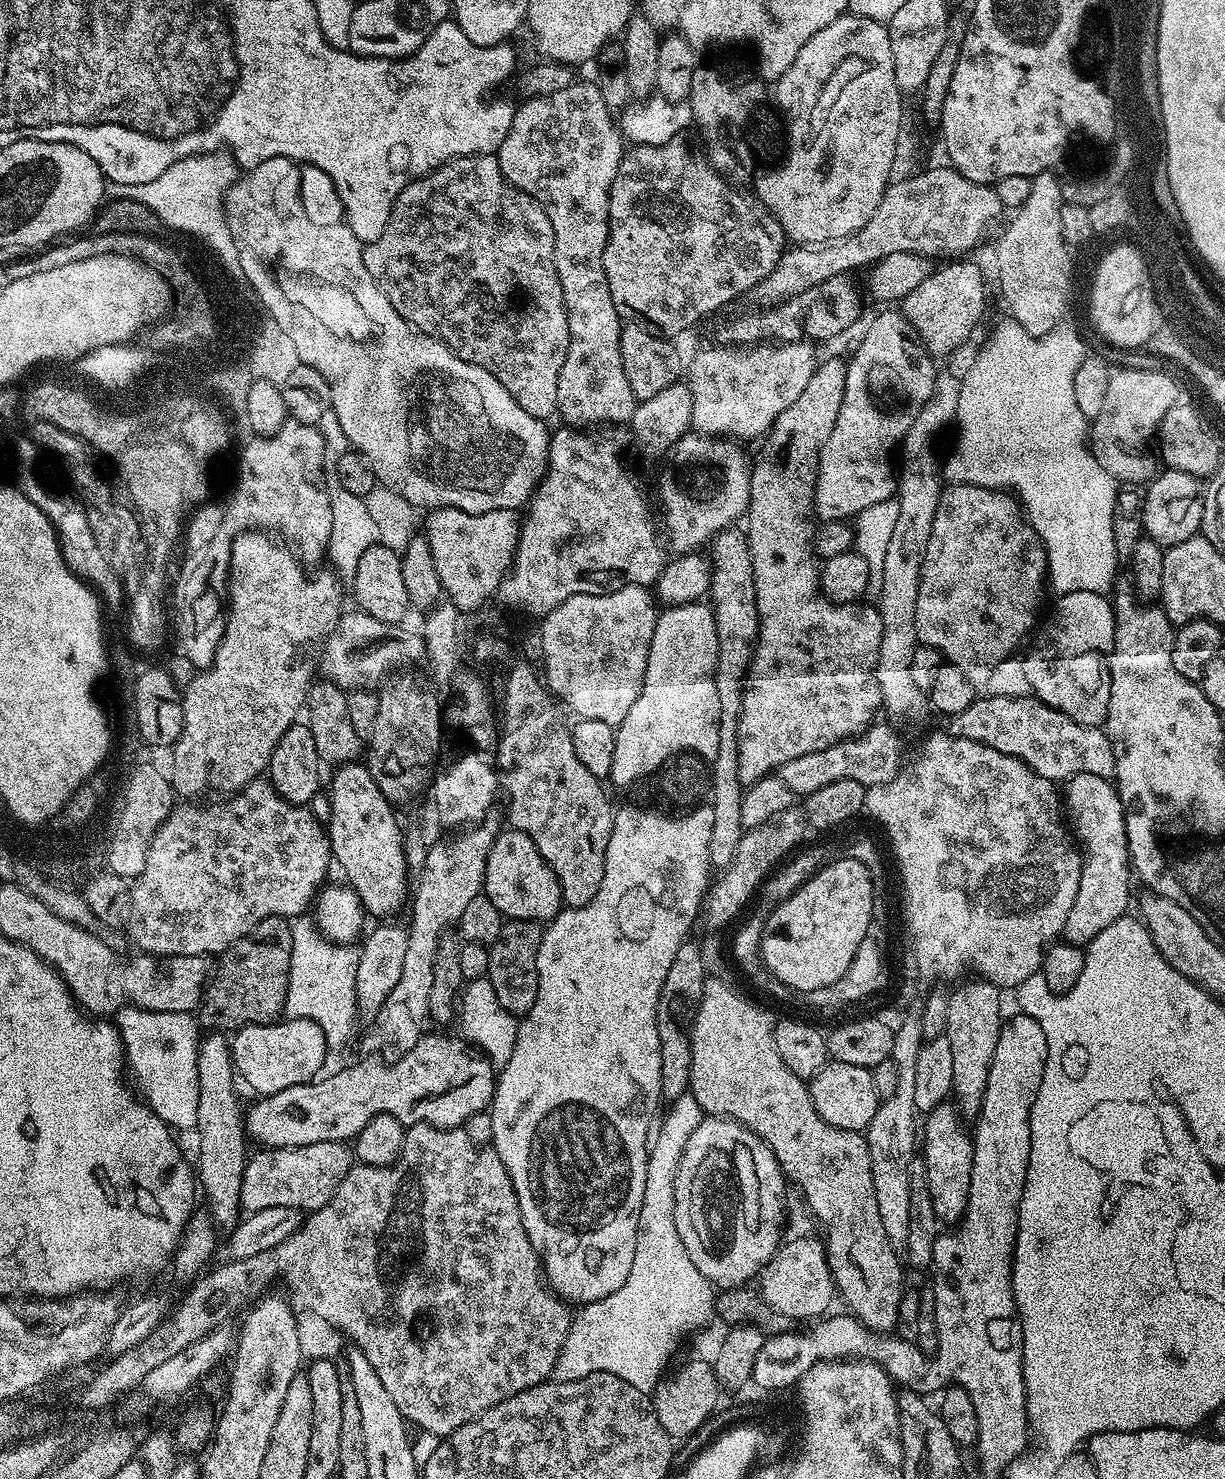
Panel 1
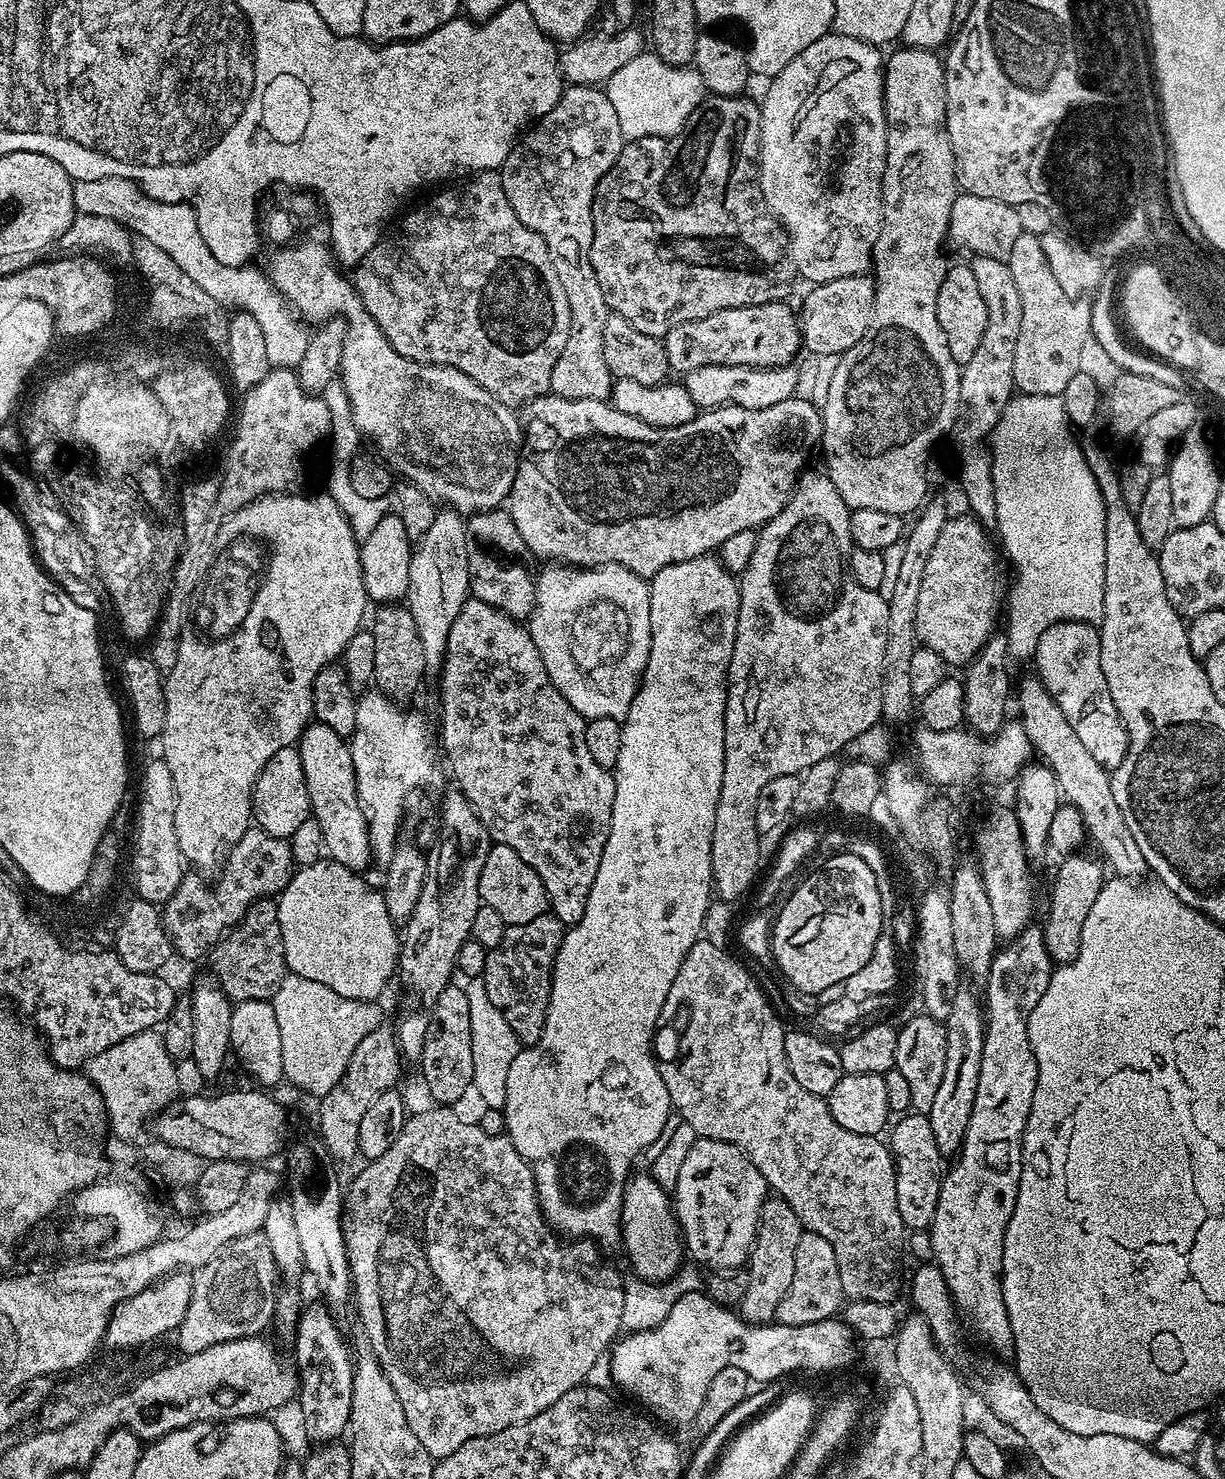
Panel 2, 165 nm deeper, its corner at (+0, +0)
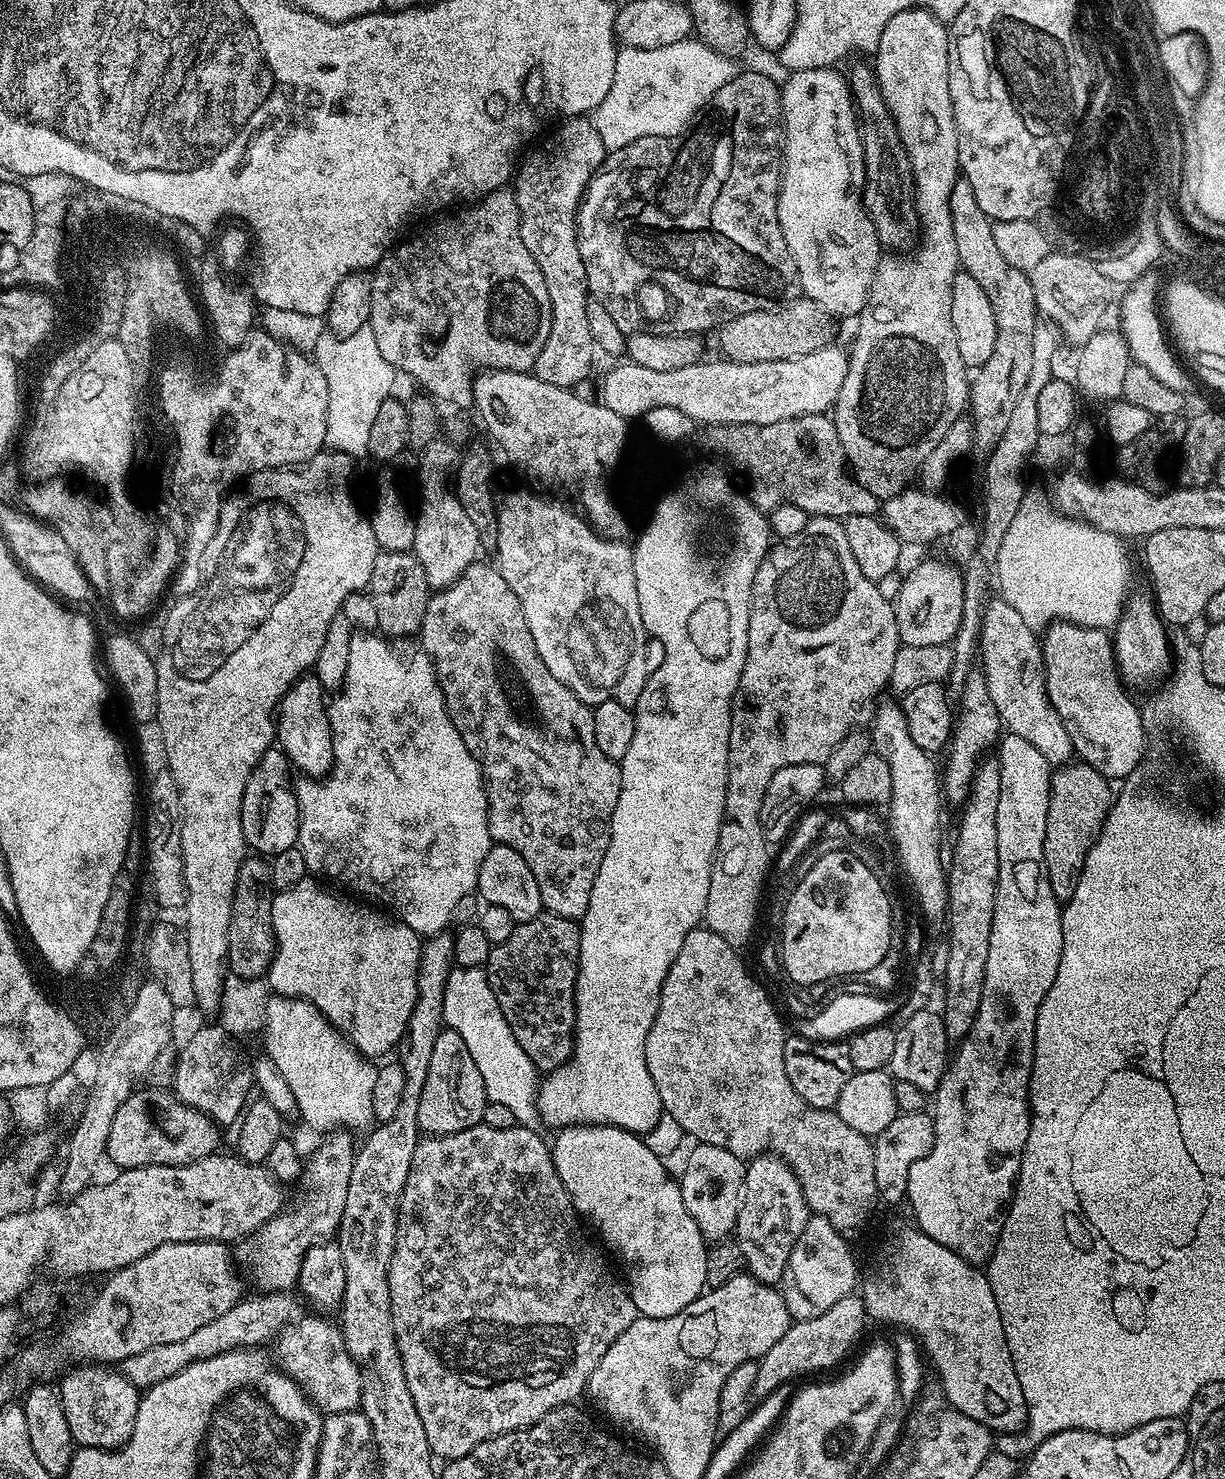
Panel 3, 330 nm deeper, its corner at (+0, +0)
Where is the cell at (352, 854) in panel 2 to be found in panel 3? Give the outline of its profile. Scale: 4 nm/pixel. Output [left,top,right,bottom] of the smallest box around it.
[276,674,334,778]

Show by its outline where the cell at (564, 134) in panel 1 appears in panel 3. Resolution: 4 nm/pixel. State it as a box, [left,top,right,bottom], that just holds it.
[514,118,606,388]

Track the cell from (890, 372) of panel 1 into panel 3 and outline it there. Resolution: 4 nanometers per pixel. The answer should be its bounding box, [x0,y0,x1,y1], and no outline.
[834,6,970,498]

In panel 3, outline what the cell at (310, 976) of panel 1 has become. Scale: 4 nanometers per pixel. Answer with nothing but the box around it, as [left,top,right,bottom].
[262,995,377,1130]

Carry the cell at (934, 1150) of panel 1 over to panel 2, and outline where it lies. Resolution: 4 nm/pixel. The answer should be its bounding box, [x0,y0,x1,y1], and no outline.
[926,986,986,1157]

